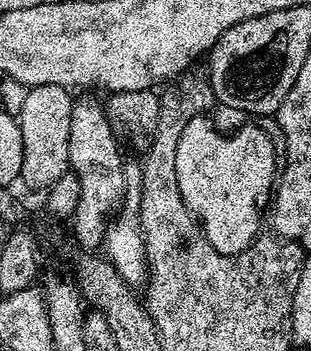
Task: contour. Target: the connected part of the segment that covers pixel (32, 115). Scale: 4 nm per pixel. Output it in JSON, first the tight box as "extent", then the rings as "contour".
{"extent":[16,84,74,190],"contour":[[[46,84],[29,87],[25,103],[16,119],[22,132],[23,160],[21,183],[46,190],[69,173],[70,112],[74,101],[71,91],[62,85]]]}

